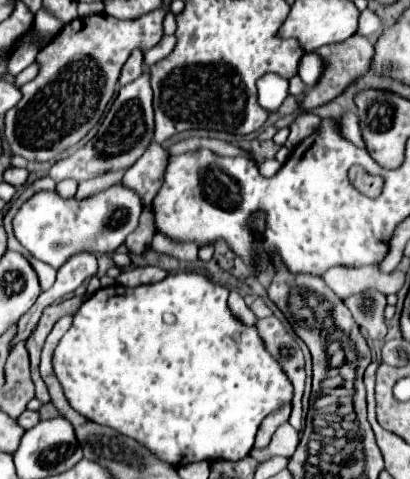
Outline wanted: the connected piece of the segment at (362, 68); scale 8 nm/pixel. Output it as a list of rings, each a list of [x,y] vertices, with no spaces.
[[[350,36],[344,42],[338,44],[328,44],[322,46],[318,50],[314,50],[316,54],[322,54],[322,58],[326,58],[326,74],[322,74],[322,82],[318,82],[318,86],[308,88],[300,98],[298,98],[298,106],[300,110],[312,110],[316,106],[322,106],[330,100],[334,100],[338,94],[342,94],[342,90],[356,80],[358,76],[362,76],[370,64],[370,58],[374,56],[374,44],[366,38],[366,36]]]

